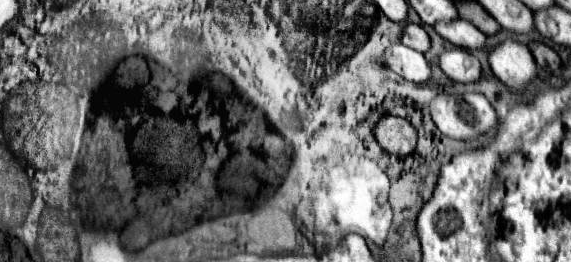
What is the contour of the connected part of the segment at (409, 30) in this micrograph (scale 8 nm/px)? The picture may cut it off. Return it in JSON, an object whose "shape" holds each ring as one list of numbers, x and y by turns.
{"shape":[[410,22,404,26,400,42,414,48,414,50,418,50,418,52,426,52,430,48,430,38,428,38,426,30,422,26,410,24]]}

